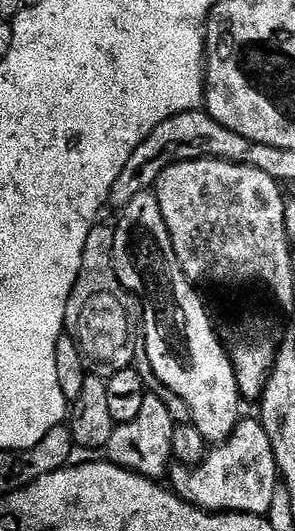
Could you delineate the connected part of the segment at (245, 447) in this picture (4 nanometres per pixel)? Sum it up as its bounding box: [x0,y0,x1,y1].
[170,419,278,514]

